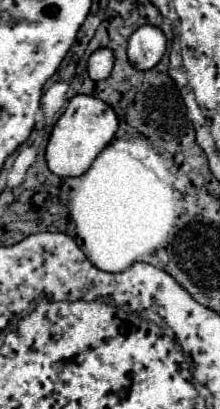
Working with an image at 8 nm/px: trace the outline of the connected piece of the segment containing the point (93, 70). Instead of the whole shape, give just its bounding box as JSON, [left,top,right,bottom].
[87,48,113,82]

